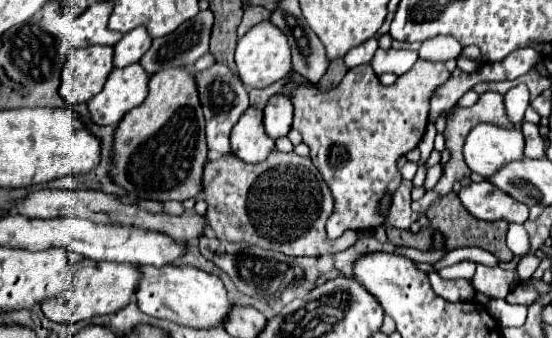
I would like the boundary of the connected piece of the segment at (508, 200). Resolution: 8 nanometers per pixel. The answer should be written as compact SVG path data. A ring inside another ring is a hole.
M491 181L471 183L469 187L463 187L459 191L459 199L469 213L485 221L505 219L513 223L525 223L529 215L527 205L513 201L509 193L501 193L499 189L493 189Z

